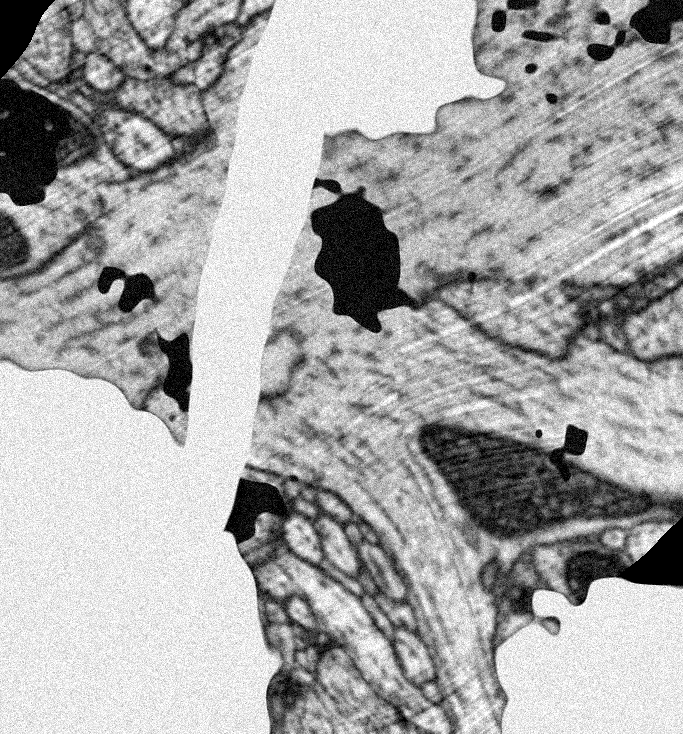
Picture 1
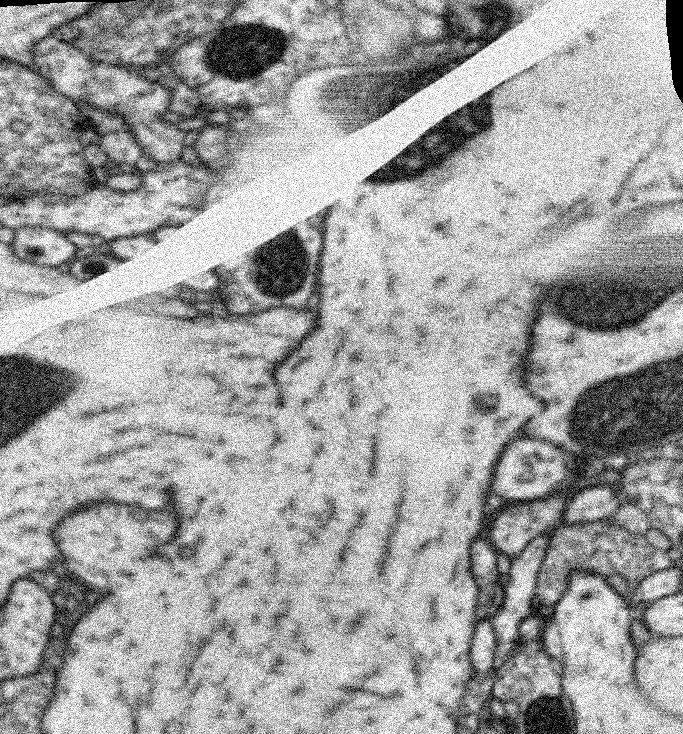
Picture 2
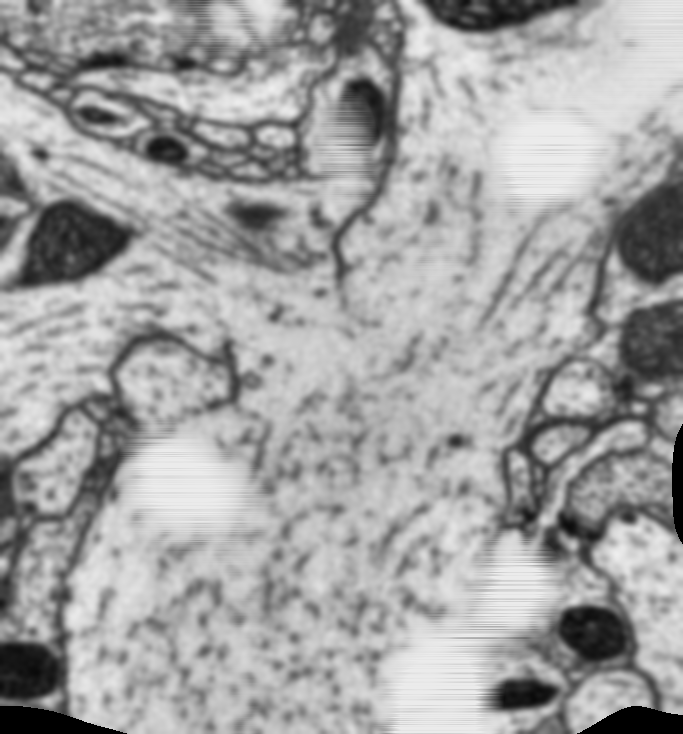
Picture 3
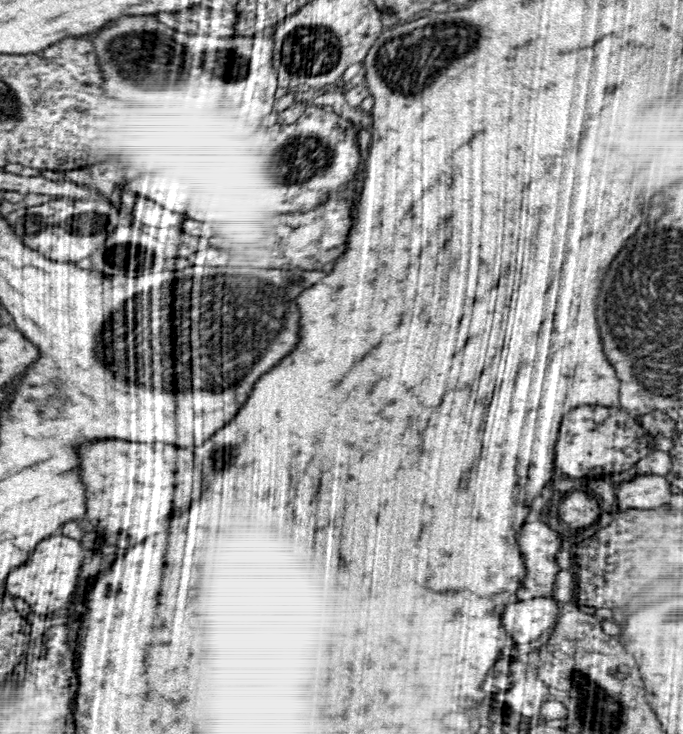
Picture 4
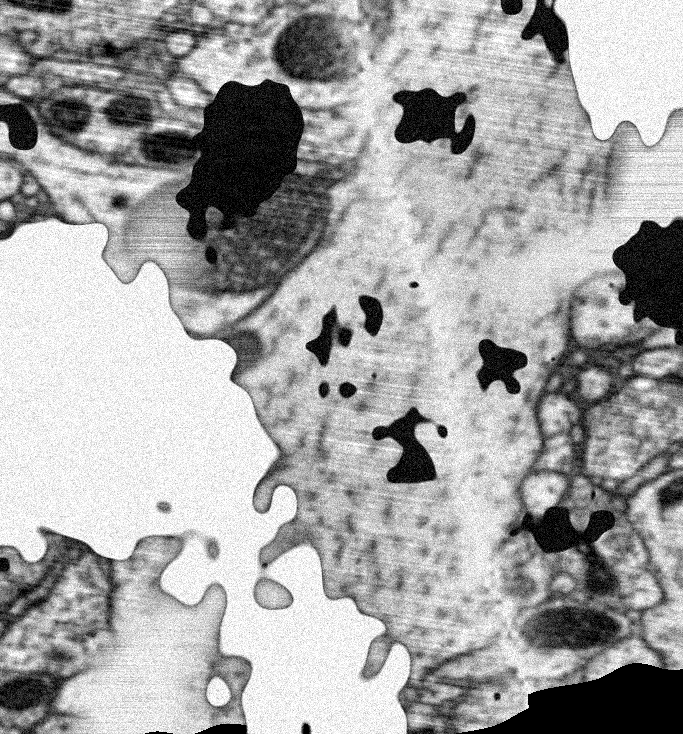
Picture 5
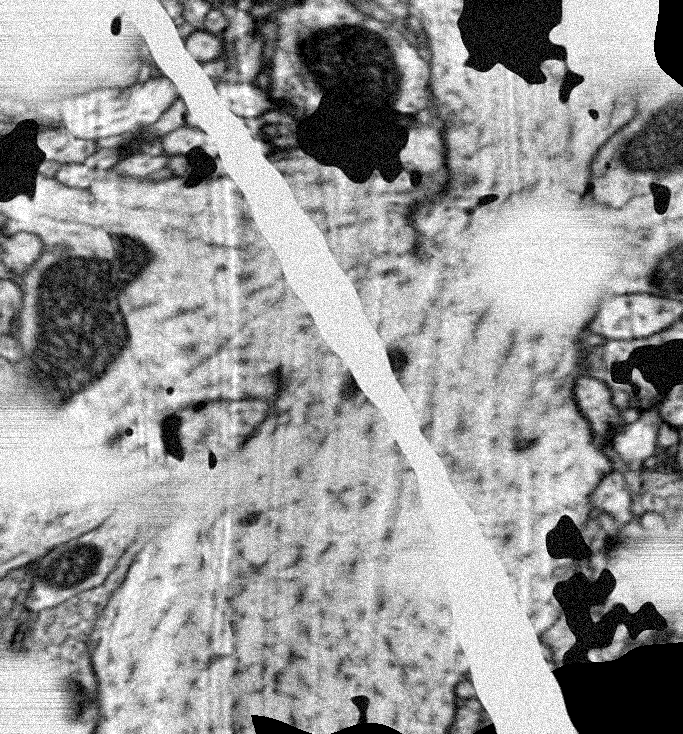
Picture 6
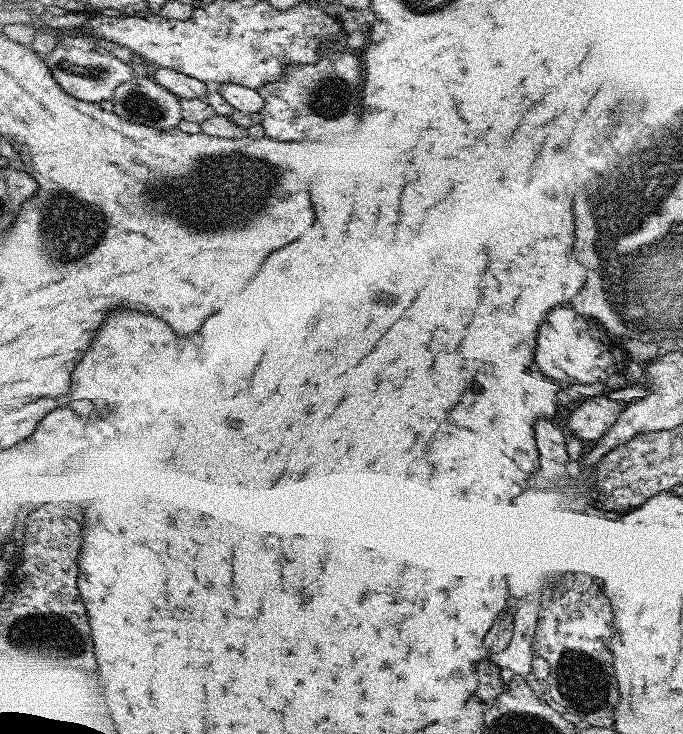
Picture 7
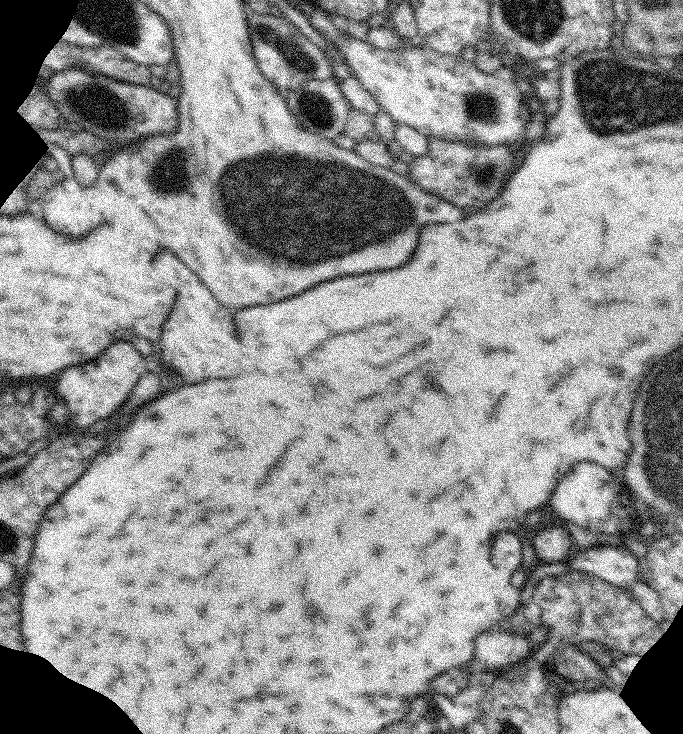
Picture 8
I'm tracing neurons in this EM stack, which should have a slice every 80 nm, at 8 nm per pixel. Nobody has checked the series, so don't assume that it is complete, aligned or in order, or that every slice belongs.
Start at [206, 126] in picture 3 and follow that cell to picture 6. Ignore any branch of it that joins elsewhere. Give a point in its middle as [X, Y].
[188, 141]

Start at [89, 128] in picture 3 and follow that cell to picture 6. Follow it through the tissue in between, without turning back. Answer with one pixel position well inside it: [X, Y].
[80, 176]

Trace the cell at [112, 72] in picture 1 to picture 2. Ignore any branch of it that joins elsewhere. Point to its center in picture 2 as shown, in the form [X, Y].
[593, 504]

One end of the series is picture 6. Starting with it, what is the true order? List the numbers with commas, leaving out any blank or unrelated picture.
6, 1, 2, 3, 7, 8, 4, 5

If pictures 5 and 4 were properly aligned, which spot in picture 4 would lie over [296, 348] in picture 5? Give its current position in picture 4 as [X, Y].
[276, 448]

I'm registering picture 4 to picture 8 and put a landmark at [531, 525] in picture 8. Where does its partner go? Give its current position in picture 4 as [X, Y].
[543, 503]

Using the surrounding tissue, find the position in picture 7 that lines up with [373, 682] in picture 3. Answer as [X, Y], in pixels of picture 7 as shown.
[399, 695]

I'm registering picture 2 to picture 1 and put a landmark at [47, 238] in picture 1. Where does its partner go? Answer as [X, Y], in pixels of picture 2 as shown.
[547, 327]

